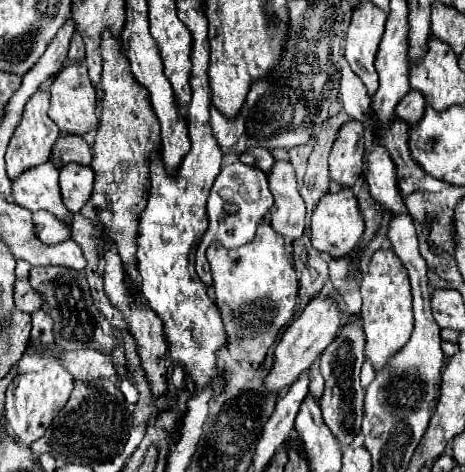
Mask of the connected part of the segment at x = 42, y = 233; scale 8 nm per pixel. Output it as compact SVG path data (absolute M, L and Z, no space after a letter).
M35 211L33 221L35 221L35 235L47 245L55 245L71 239L71 225L59 223L59 217L55 217L53 213Z

